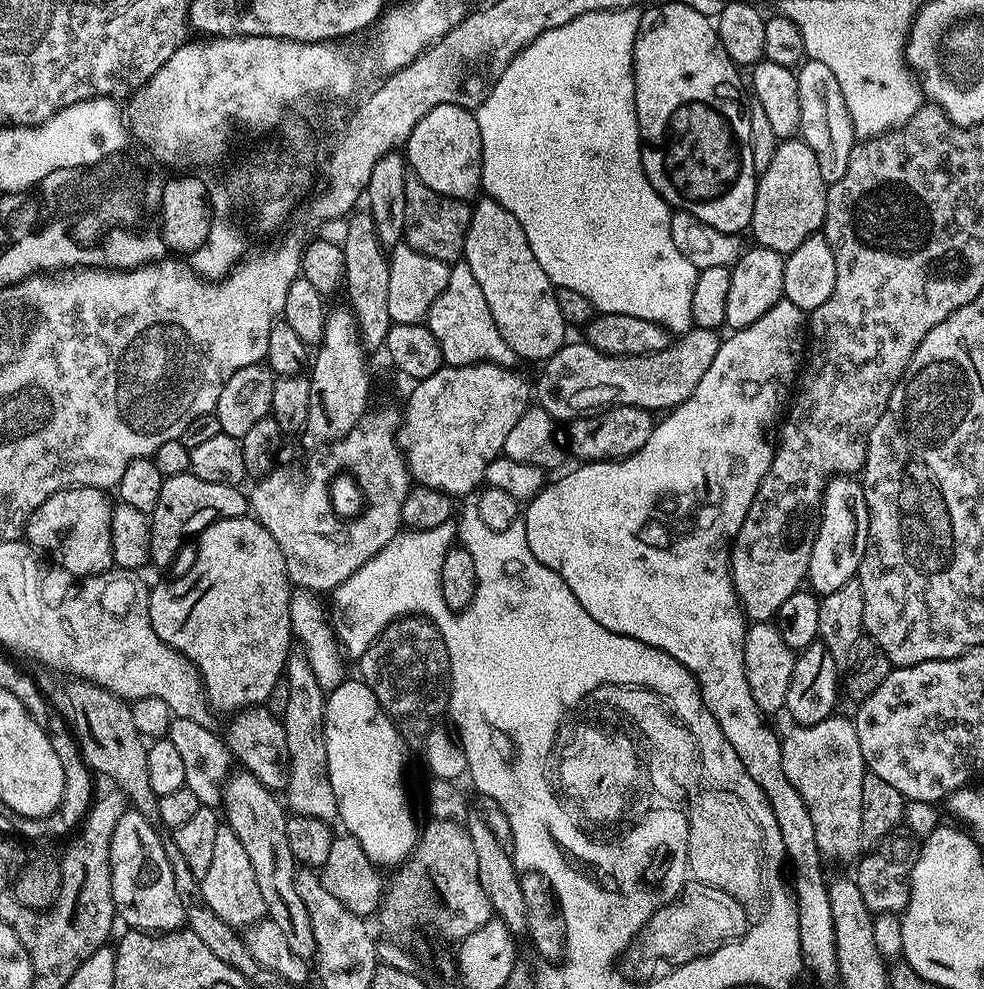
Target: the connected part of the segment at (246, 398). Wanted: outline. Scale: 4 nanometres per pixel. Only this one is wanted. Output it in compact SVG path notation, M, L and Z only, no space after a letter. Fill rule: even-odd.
M264 362L242 366L237 372L230 374L230 382L226 382L222 386L222 394L216 403L215 414L220 423L221 431L214 434L214 438L190 449L190 470L198 478L202 478L202 482L243 485L242 482L246 480L248 471L246 470L246 462L242 462L242 446L237 438L244 436L246 430L250 430L250 426L254 426L254 422L258 422L263 416L271 413L272 395L276 381L277 377L272 369ZM196 460L202 460L204 474L206 474L206 470L222 470L222 472L216 472L220 476L216 476L216 478L204 476L202 470L198 470Z

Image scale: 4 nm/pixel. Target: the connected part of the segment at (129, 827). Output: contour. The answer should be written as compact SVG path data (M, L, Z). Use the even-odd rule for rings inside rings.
M135 810L121 811L118 822L114 826L114 834L110 842L110 886L112 901L116 907L116 915L128 923L132 930L143 930L149 934L175 932L185 923L182 898L178 898L178 890L174 890L174 870L170 870L170 862L166 858L164 841L161 833L156 833L157 825L147 816Z

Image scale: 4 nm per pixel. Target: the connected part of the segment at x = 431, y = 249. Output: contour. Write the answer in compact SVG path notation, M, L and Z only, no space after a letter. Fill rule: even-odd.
M417 176L406 178L406 222L404 223L403 243L445 262L456 262L463 257L466 230L470 226L472 208L465 201L430 190Z

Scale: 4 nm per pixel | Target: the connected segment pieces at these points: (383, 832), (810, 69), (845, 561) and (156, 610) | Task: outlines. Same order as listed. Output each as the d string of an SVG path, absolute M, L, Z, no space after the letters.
M346 678L326 697L326 762L340 811L339 823L344 823L343 831L360 843L373 864L403 865L418 839L418 824L416 828L404 789L406 741L363 680Z
M805 59L796 72L798 82L798 102L800 103L799 135L808 143L818 160L822 178L828 186L838 182L850 166L852 147L858 143L858 137L852 118L846 108L846 98L842 96L842 86L834 78L834 70L817 60Z
M837 477L829 483L824 493L820 528L816 532L814 550L810 554L806 580L811 591L820 596L834 594L834 590L846 586L846 582L857 579L867 541L868 507L864 497L864 485L856 478Z
M251 515L214 522L207 530L200 533L195 544L196 557L193 558L192 565L177 580L172 580L169 584L160 584L157 588L153 587L149 591L150 626L154 626L154 634L158 634L158 638L162 638L162 642L166 642L176 652L182 653L200 669L200 677L204 682L206 694L215 705L217 703L220 707L232 708L231 710L263 705L268 699L268 695L274 690L275 684L285 675L286 665L292 652L290 651L292 644L294 648L292 623L290 622L290 598L294 591L294 585L288 579L286 558L283 557L278 542L274 540L274 535L270 534L266 526L260 524Z

